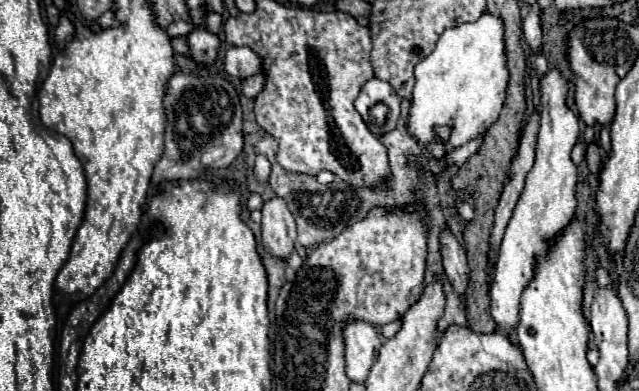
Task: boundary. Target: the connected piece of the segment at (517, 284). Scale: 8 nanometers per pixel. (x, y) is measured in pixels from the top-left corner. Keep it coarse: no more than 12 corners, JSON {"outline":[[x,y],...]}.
{"outline":[[558,68],[540,78],[536,162],[506,226],[490,314],[518,326],[534,256],[572,220],[580,136]]}

